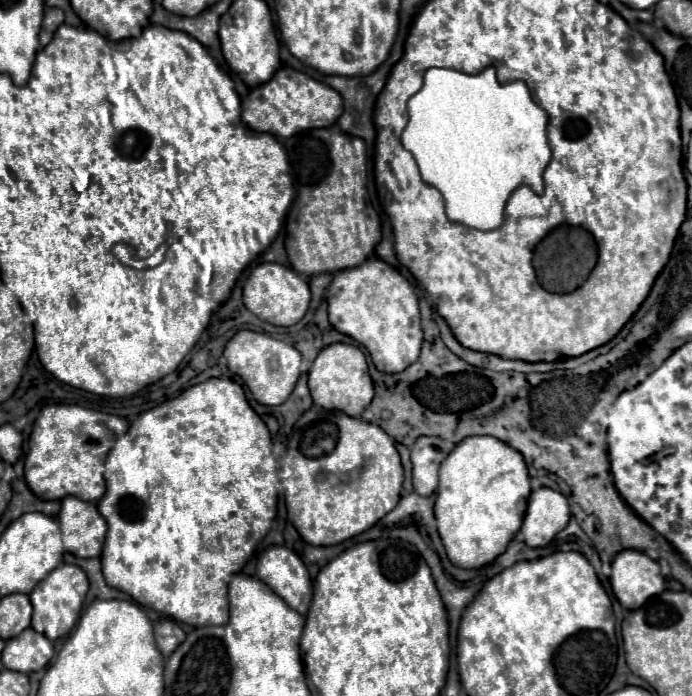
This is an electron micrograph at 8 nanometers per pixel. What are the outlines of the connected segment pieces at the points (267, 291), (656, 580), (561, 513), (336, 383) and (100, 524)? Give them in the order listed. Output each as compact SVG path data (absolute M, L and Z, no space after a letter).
M258 264L244 284L244 304L264 322L274 326L294 326L306 314L310 304L308 282L282 264Z
M622 550L612 560L612 592L626 610L636 610L654 594L664 590L658 562L640 550Z
M546 486L534 490L530 494L528 510L520 528L524 542L530 548L546 546L568 524L568 518L568 500L560 492Z
M330 344L314 360L308 372L308 388L314 404L326 410L342 410L348 416L360 416L374 398L374 384L368 374L364 352L352 344Z
M74 496L64 498L58 522L65 553L78 558L94 558L102 554L108 526L94 502L84 502Z

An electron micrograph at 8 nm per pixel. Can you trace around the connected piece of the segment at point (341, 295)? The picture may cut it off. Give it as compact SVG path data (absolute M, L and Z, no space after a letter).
M370 256L362 266L336 272L326 300L330 324L366 346L378 370L394 374L416 362L422 346L418 298L410 282L388 262Z

